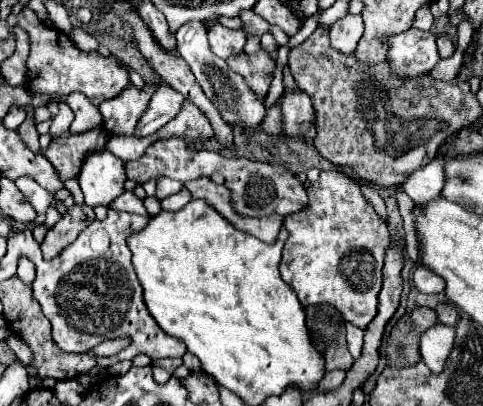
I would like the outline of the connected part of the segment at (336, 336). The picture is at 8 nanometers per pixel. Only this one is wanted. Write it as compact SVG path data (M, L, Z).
M314 304L306 308L306 324L314 346L324 354L326 370L348 370L354 358L346 348L342 314L330 304Z

